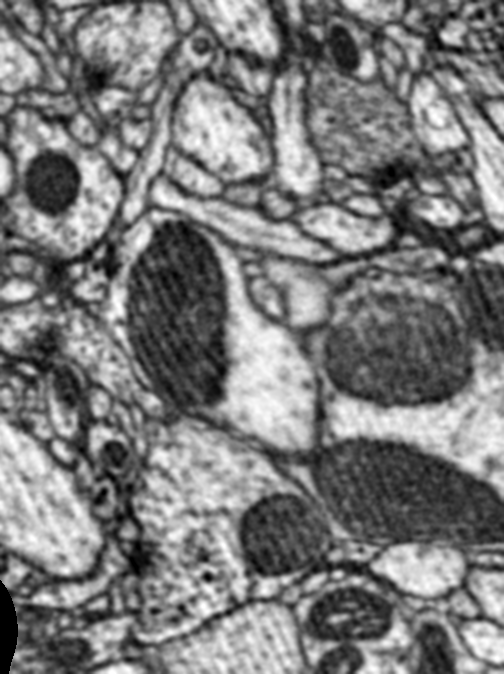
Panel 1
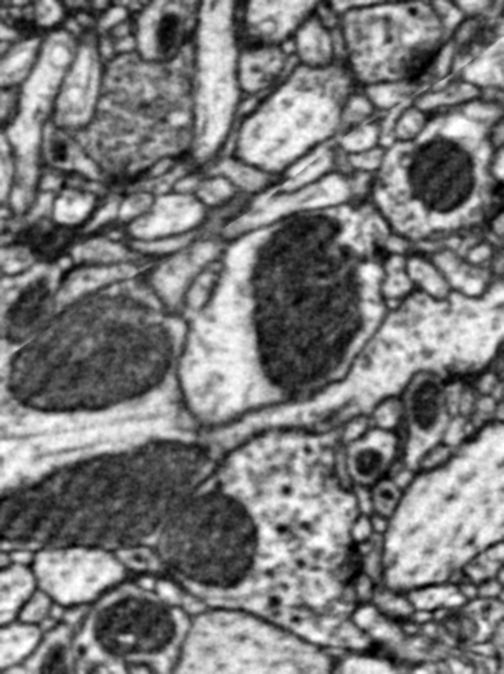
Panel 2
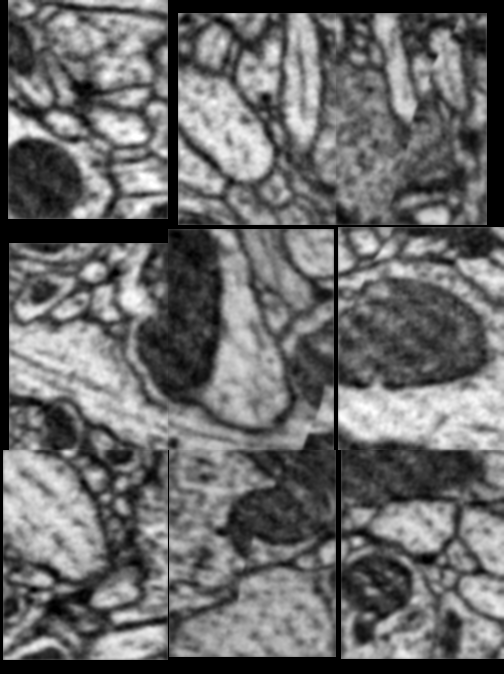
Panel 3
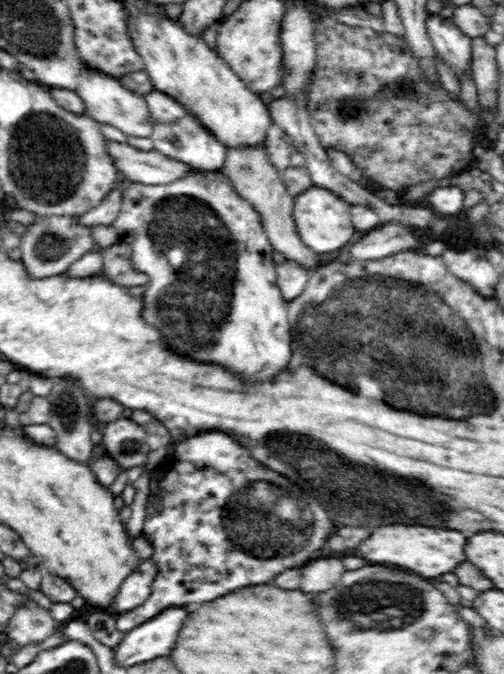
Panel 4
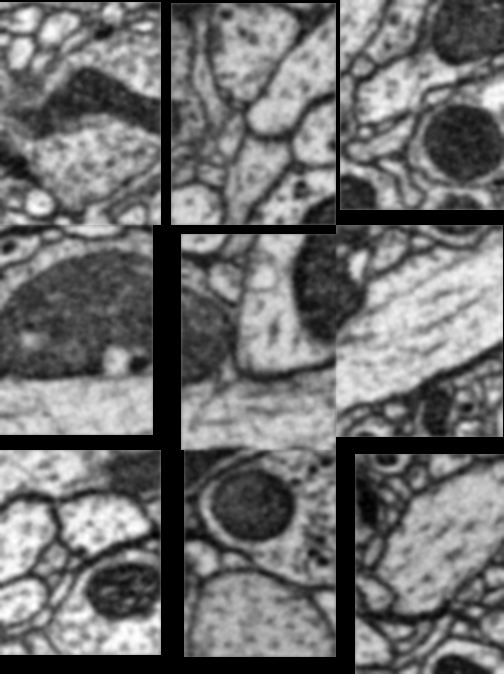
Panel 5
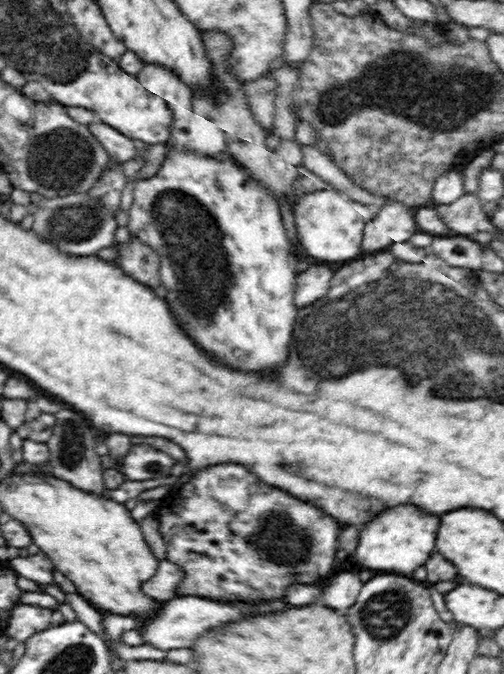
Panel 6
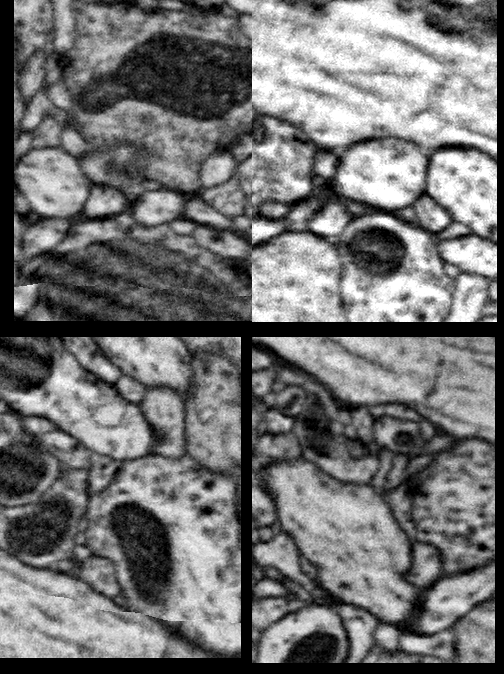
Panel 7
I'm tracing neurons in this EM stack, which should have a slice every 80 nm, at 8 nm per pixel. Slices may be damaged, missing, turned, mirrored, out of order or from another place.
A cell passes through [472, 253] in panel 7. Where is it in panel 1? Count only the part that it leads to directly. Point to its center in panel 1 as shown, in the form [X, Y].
[488, 641]

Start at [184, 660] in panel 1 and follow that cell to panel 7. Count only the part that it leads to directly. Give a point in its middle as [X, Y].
[282, 306]

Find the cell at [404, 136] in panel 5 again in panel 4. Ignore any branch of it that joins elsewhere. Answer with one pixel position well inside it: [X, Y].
[151, 167]

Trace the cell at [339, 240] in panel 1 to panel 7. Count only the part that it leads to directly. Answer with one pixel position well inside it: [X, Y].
[54, 183]

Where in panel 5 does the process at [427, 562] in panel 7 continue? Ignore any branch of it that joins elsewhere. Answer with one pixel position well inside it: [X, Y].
[376, 596]

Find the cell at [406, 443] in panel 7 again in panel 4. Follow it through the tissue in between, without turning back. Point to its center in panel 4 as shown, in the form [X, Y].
[128, 443]

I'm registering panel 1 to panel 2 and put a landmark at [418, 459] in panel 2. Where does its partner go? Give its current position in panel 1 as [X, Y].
[72, 449]

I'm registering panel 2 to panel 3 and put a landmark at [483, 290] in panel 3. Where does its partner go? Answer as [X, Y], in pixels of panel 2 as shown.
[32, 297]

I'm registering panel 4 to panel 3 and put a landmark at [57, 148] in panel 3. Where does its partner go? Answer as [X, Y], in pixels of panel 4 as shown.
[66, 126]

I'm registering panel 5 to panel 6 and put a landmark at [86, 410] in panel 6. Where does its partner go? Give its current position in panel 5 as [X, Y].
[425, 381]

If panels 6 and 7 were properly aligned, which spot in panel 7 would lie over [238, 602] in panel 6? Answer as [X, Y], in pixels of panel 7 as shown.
[480, 581]

